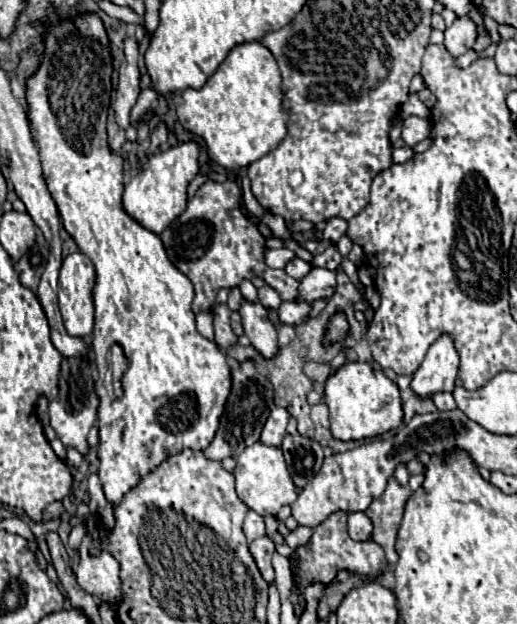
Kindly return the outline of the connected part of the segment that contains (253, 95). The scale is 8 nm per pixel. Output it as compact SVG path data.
M253 41L233 47L201 89L185 89L175 111L183 129L205 141L211 161L225 169L239 169L265 157L283 141L287 113L281 109L281 97L277 61L269 49Z

